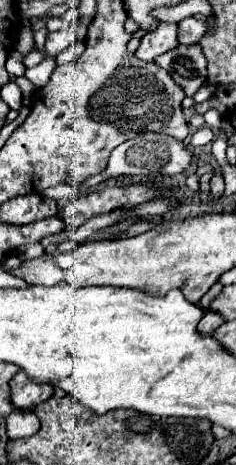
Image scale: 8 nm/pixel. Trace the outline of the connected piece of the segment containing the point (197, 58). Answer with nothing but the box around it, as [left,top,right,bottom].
[154,45,206,97]

